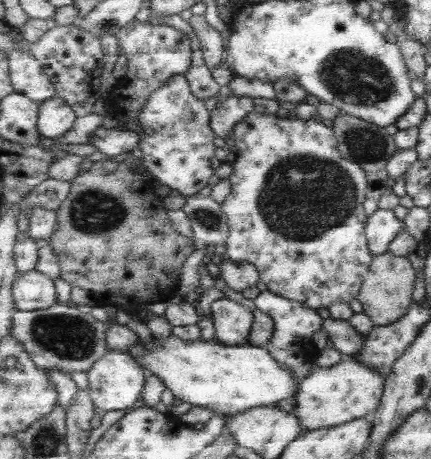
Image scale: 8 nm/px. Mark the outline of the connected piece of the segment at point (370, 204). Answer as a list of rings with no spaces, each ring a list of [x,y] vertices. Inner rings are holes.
[[[341,111],[340,115],[332,121],[332,124],[332,129],[338,138],[338,149],[342,151],[342,155],[355,163],[359,163],[363,170],[366,170],[370,184],[366,190],[365,209],[370,216],[380,209],[379,200],[388,189],[387,182],[389,182],[390,176],[386,165],[388,159],[399,149],[394,141],[394,135],[389,134],[383,127],[347,114],[345,111]]]

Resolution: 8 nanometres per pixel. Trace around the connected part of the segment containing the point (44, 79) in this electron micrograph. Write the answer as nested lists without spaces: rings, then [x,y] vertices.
[[[17,47],[7,52],[7,55],[8,72],[14,92],[25,94],[40,104],[57,96],[54,81],[31,51]]]

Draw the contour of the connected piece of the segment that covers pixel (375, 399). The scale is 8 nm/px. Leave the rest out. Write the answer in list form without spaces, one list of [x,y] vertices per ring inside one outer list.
[[[345,356],[335,366],[316,366],[311,371],[309,377],[301,382],[295,396],[296,405],[294,414],[298,415],[302,422],[302,429],[305,431],[319,430],[322,428],[337,426],[351,422],[371,412],[375,412],[382,401],[382,396],[386,386],[387,376],[374,370],[374,367],[367,366],[366,363],[359,362],[355,356]]]

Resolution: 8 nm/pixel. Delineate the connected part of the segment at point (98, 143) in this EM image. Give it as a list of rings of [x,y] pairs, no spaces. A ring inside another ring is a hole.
[[[99,126],[90,141],[100,152],[111,157],[119,156],[133,148],[140,148],[141,138],[135,131],[129,129],[109,129]]]

